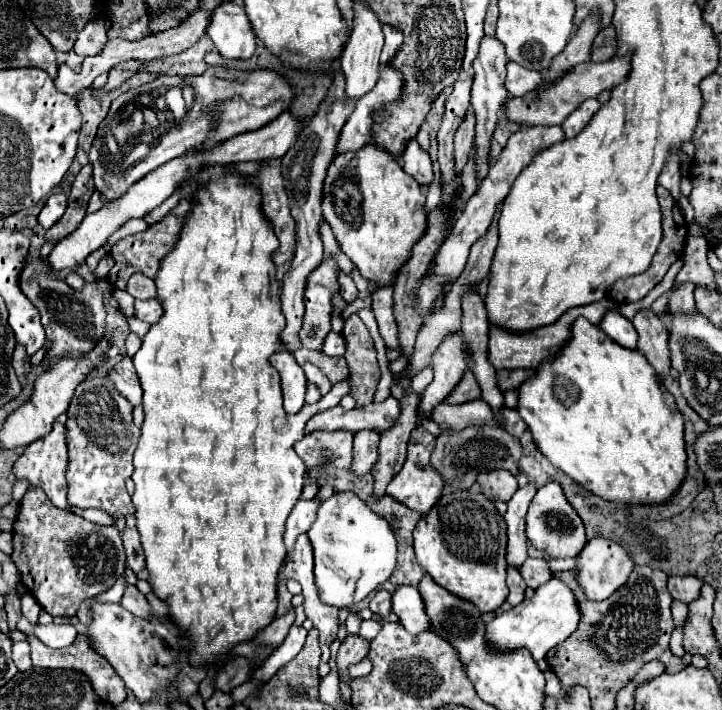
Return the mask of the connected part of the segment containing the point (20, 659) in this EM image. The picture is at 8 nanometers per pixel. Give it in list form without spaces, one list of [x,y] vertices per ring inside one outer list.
[[[14,643],[12,647],[12,661],[18,667],[18,671],[28,671],[32,669],[30,661],[30,645],[28,643]]]

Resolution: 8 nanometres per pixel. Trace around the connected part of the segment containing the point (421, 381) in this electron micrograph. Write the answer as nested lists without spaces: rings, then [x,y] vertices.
[[[426,367],[426,369],[422,369],[420,373],[416,373],[414,377],[412,377],[412,389],[416,391],[416,395],[420,395],[422,393],[422,389],[428,385],[432,381],[432,369],[430,367]]]

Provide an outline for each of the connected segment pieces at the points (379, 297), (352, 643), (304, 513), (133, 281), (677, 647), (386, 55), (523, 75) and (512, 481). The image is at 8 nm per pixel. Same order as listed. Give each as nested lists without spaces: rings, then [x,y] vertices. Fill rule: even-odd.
[[[386,285],[382,289],[378,289],[372,295],[372,311],[376,315],[378,327],[380,327],[380,335],[386,343],[388,349],[398,349],[400,351],[400,341],[398,341],[398,327],[396,327],[396,319],[394,319],[394,285]]]
[[[358,633],[354,635],[348,635],[342,645],[340,645],[340,651],[338,651],[338,657],[336,657],[336,663],[338,663],[338,671],[340,675],[350,681],[348,677],[348,665],[352,663],[358,663],[360,659],[364,659],[368,655],[368,649],[370,649],[370,641],[360,637]]]
[[[298,501],[286,521],[286,531],[284,531],[284,543],[288,547],[288,557],[286,557],[286,563],[290,561],[290,553],[294,549],[294,543],[296,543],[296,537],[300,533],[306,533],[314,521],[314,515],[316,515],[316,509],[318,509],[318,501]]]
[[[136,273],[136,275],[130,277],[130,281],[128,281],[128,285],[126,285],[126,291],[128,291],[134,299],[142,299],[142,301],[156,297],[154,281],[148,279],[146,275],[140,275],[140,273]]]
[[[675,628],[672,632],[670,639],[670,650],[674,655],[682,657],[685,653],[685,650],[682,645],[683,640],[683,628]]]
[[[384,25],[384,35],[386,35],[386,43],[384,43],[384,49],[382,49],[380,63],[392,61],[398,55],[398,51],[402,47],[402,41],[404,41],[402,29],[394,27],[394,25]]]
[[[512,61],[506,65],[506,69],[508,69],[506,89],[508,89],[510,97],[522,97],[522,95],[534,91],[542,83],[542,75],[538,71],[524,69]]]
[[[494,469],[494,471],[486,471],[486,473],[478,473],[478,483],[482,485],[482,491],[494,499],[500,497],[504,501],[508,501],[514,491],[518,489],[516,477],[504,469]]]

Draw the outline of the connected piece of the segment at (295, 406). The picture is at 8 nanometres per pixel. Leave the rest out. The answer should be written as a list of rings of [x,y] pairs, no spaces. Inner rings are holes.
[[[278,351],[270,357],[270,363],[278,369],[282,379],[282,397],[286,413],[298,413],[304,405],[306,377],[290,351]]]

